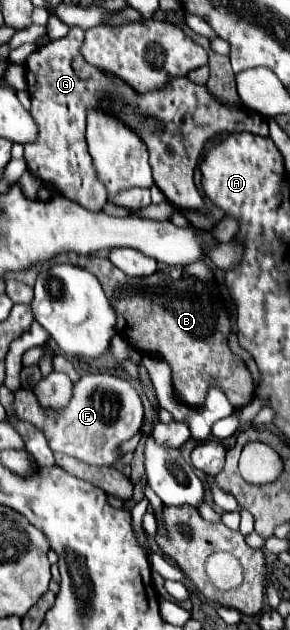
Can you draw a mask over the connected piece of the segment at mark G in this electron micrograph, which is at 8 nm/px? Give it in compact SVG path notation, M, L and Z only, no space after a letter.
M71 27L67 37L59 39L59 41L49 41L47 45L39 47L37 51L33 51L29 55L29 59L25 63L27 91L31 97L31 115L37 123L37 129L39 129L37 139L33 143L25 145L25 161L27 161L29 171L33 171L33 175L37 175L41 181L59 187L63 197L81 203L89 211L101 211L103 205L107 203L107 191L105 191L105 185L99 183L99 179L97 179L92 157L89 154L88 145L85 143L85 117L87 117L89 107L97 105L99 109L109 111L109 113L117 115L119 119L123 119L123 123L127 123L147 143L149 165L153 169L153 181L163 191L163 195L167 197L167 201L173 207L177 207L181 211L207 213L203 197L199 195L199 191L193 183L193 169L197 167L197 161L203 153L205 143L221 133L235 133L235 131L251 131L251 133L267 137L269 135L267 119L257 115L255 111L245 109L245 107L223 105L217 97L211 95L211 91L207 91L205 85L195 85L187 77L177 77L167 87L141 95L141 93L133 91L119 77L109 77L109 75L105 75L105 71L91 67L89 63L83 61L81 53L79 53L81 43L83 43L83 35L85 35L83 29Z

